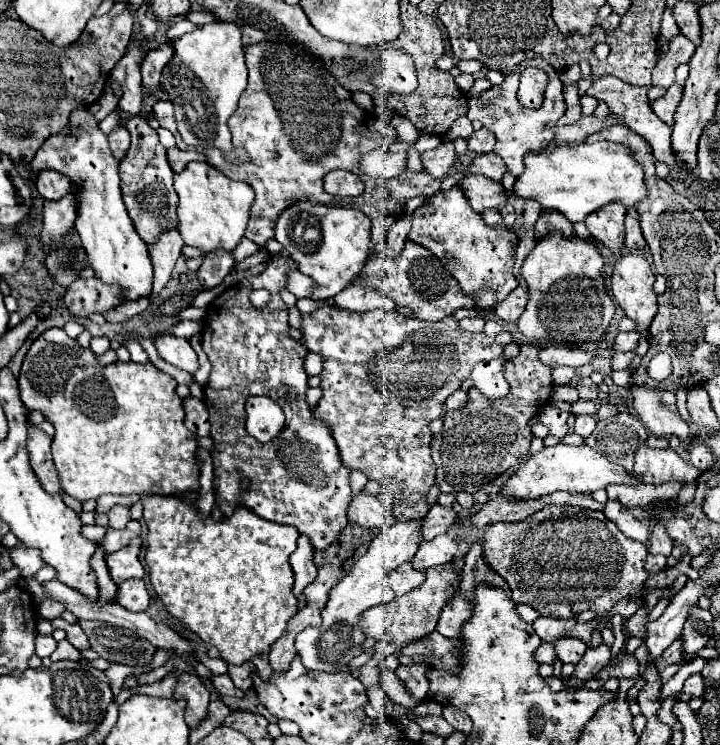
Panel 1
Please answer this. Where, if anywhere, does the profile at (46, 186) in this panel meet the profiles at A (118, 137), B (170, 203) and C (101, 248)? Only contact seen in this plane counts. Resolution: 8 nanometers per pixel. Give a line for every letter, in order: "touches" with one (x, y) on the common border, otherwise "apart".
A: apart
B: apart
C: touches (60, 173)

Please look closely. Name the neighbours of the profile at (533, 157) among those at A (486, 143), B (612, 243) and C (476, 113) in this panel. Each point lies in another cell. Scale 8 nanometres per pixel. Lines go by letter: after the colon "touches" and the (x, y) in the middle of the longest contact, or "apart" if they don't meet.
A: apart
B: touches (605, 205)
C: touches (523, 161)

